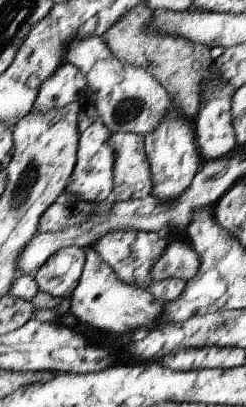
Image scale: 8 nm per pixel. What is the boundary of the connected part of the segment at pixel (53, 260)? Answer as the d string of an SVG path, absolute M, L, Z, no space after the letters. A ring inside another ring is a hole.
M78 246L56 250L34 273L34 285L38 292L52 297L66 298L71 295L80 277L85 251Z

